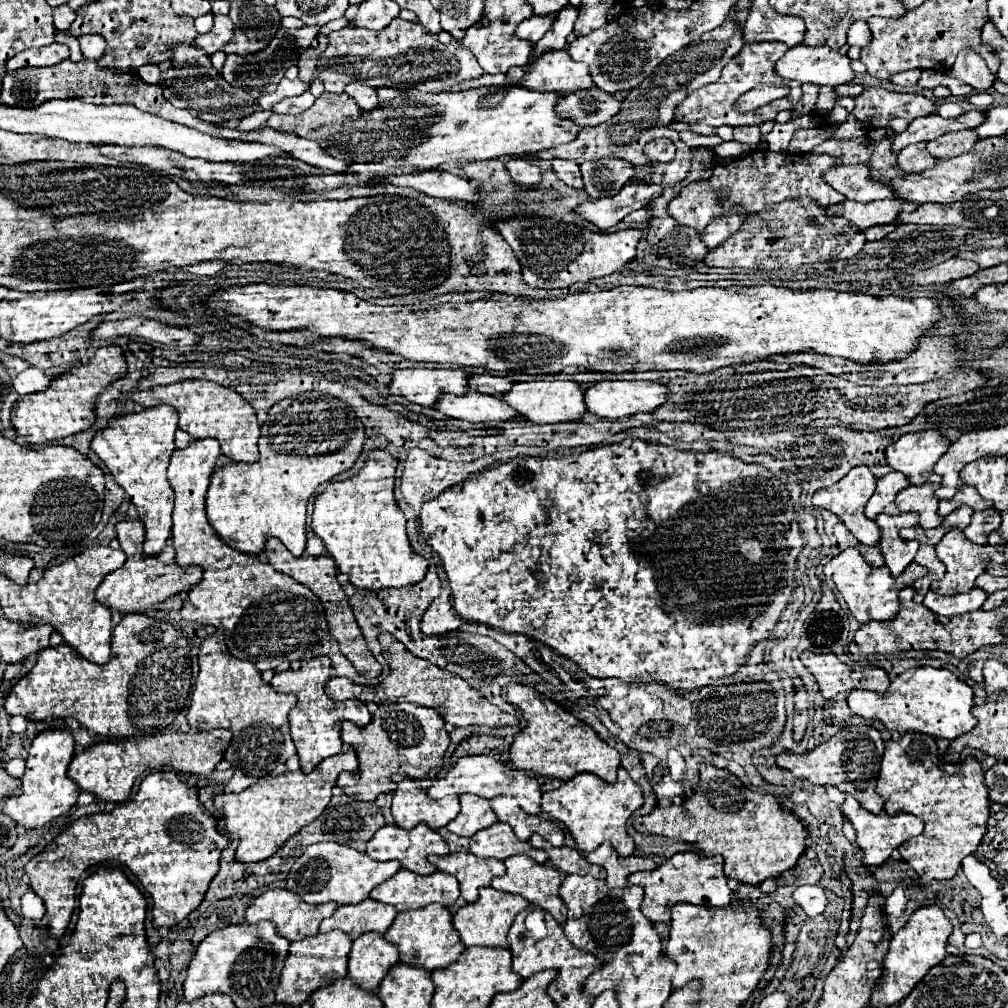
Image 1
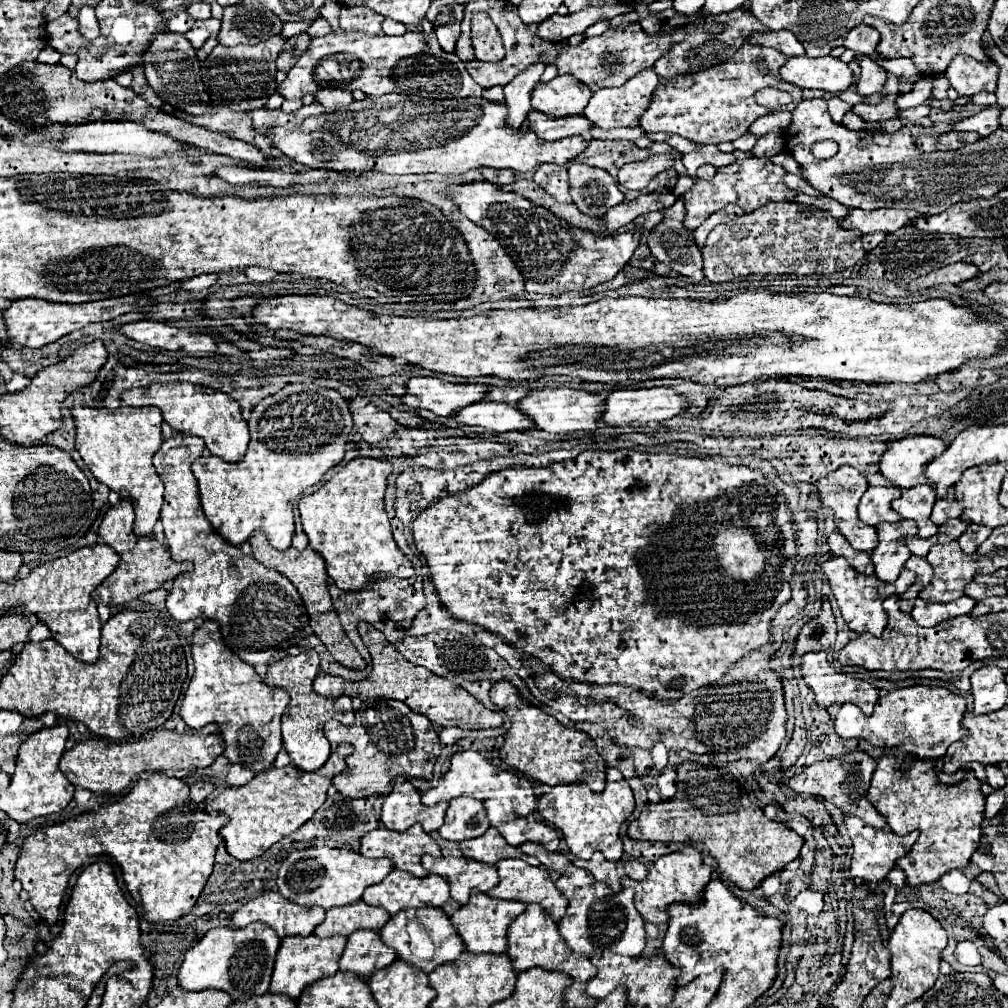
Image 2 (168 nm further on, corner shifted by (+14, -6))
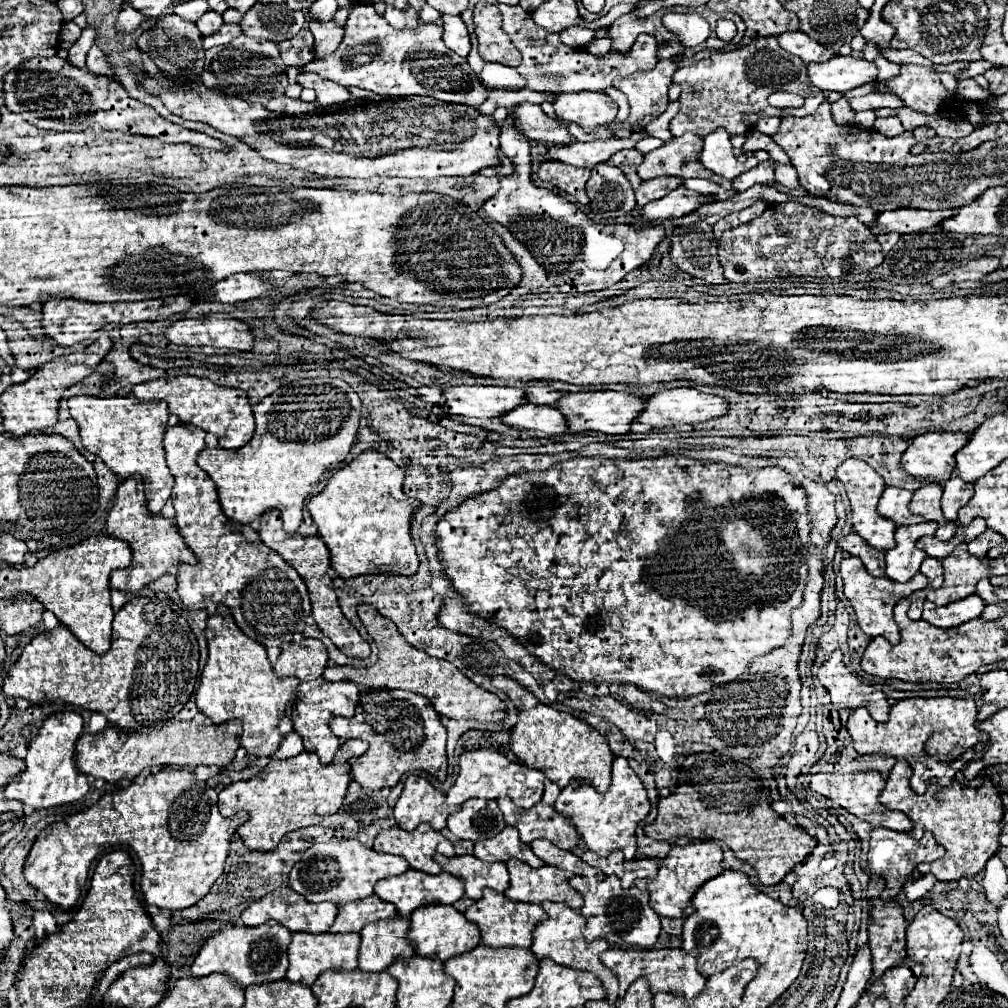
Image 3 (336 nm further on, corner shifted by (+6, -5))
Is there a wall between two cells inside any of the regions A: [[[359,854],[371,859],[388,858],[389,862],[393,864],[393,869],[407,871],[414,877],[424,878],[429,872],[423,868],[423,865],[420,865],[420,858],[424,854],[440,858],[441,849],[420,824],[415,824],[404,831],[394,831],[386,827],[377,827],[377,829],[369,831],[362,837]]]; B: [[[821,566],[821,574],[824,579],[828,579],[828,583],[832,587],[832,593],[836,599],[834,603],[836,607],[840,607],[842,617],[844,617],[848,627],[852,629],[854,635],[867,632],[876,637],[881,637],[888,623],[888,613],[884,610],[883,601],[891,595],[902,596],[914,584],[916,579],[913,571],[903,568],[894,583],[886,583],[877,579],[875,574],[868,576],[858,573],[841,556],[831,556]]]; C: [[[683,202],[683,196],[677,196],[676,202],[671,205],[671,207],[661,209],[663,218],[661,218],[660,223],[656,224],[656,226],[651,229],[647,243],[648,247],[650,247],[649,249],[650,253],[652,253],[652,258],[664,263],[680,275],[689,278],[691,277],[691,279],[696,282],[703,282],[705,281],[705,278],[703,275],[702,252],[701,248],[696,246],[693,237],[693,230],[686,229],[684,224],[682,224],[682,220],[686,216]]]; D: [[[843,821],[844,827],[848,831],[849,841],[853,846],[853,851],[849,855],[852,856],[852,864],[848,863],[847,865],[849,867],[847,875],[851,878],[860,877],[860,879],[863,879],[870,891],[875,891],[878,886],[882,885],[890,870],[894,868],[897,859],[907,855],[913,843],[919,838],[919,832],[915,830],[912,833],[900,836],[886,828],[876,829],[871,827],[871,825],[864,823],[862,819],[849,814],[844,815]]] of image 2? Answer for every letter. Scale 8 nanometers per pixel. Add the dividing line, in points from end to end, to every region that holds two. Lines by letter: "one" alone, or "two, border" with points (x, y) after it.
A: one
B: one
C: one
D: one

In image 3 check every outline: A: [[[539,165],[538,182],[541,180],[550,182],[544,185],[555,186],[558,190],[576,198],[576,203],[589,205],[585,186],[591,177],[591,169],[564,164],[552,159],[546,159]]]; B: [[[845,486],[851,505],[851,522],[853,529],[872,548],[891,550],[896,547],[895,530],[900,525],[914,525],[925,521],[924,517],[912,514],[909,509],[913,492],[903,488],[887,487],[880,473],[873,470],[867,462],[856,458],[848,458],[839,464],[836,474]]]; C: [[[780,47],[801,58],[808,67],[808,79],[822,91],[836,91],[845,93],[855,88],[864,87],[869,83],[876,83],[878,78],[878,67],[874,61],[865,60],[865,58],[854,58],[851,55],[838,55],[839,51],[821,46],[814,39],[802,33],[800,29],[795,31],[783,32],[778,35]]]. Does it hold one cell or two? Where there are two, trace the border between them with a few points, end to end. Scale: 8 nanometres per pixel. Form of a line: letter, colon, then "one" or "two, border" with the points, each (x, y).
A: one
B: two, border (887, 487), (880, 495), (876, 508), (882, 515), (898, 525)
C: two, border (837, 55), (825, 61), (811, 62), (807, 65)

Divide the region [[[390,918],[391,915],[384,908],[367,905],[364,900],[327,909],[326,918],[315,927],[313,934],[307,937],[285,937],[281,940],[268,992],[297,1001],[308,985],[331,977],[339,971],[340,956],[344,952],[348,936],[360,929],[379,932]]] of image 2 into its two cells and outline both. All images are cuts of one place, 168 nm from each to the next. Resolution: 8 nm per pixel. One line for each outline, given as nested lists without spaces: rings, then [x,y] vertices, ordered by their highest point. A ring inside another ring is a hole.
[[[359,900],[350,905],[327,909],[326,918],[315,927],[313,935],[348,938],[360,929],[379,932],[390,918],[391,915],[384,908],[367,905],[364,900]]]
[[[316,935],[285,937],[281,940],[274,962],[268,992],[285,995],[287,998],[298,1000],[303,989],[339,971],[339,960],[344,952],[347,938],[331,935],[321,938]]]

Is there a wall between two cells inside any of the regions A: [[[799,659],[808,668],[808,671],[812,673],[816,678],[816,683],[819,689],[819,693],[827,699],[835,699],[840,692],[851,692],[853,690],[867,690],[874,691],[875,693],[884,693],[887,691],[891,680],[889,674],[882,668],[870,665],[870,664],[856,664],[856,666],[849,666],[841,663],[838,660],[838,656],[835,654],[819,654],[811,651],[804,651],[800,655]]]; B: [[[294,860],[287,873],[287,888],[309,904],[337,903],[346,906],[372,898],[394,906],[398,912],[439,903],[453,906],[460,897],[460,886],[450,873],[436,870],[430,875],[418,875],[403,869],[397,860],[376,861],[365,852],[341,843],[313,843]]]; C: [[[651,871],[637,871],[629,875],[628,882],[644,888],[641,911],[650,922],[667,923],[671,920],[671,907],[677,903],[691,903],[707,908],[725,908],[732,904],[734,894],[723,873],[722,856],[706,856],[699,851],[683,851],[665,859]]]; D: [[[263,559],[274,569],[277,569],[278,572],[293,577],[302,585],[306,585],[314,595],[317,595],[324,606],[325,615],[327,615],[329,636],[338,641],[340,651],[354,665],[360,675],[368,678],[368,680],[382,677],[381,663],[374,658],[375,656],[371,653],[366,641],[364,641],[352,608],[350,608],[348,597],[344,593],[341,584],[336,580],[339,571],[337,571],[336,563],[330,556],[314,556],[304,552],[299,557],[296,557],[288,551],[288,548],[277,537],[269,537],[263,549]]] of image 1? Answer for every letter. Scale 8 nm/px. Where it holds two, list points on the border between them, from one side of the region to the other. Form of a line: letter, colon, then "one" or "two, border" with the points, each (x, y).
A: one
B: two, border (401, 868), (378, 884), (369, 893), (369, 897)
C: one
D: one

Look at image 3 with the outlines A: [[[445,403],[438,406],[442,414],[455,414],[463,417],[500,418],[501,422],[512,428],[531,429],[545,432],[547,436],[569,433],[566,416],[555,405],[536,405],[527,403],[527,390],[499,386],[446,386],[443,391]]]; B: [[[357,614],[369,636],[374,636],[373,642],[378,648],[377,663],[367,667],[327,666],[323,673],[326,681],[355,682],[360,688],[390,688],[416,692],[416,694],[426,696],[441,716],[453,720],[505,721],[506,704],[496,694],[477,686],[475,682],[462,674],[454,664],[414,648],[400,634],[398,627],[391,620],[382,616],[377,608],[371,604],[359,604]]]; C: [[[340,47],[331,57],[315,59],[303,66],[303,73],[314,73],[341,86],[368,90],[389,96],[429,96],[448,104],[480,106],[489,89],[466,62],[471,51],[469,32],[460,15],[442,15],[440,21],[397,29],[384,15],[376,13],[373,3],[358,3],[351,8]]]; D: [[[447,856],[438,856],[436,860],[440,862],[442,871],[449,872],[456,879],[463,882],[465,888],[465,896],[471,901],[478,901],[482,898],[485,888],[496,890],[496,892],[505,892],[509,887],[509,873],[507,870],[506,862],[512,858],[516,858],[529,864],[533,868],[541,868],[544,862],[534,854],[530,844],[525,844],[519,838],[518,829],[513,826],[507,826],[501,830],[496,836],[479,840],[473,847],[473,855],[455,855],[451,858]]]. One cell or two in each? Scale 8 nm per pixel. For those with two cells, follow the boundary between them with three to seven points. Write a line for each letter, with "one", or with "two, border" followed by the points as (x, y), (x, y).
A: two, border (527, 403), (513, 409), (499, 417)
B: one
C: two, border (440, 21), (445, 46), (452, 53), (465, 58)
D: two, border (473, 854), (476, 858), (484, 861), (502, 861), (504, 863)

